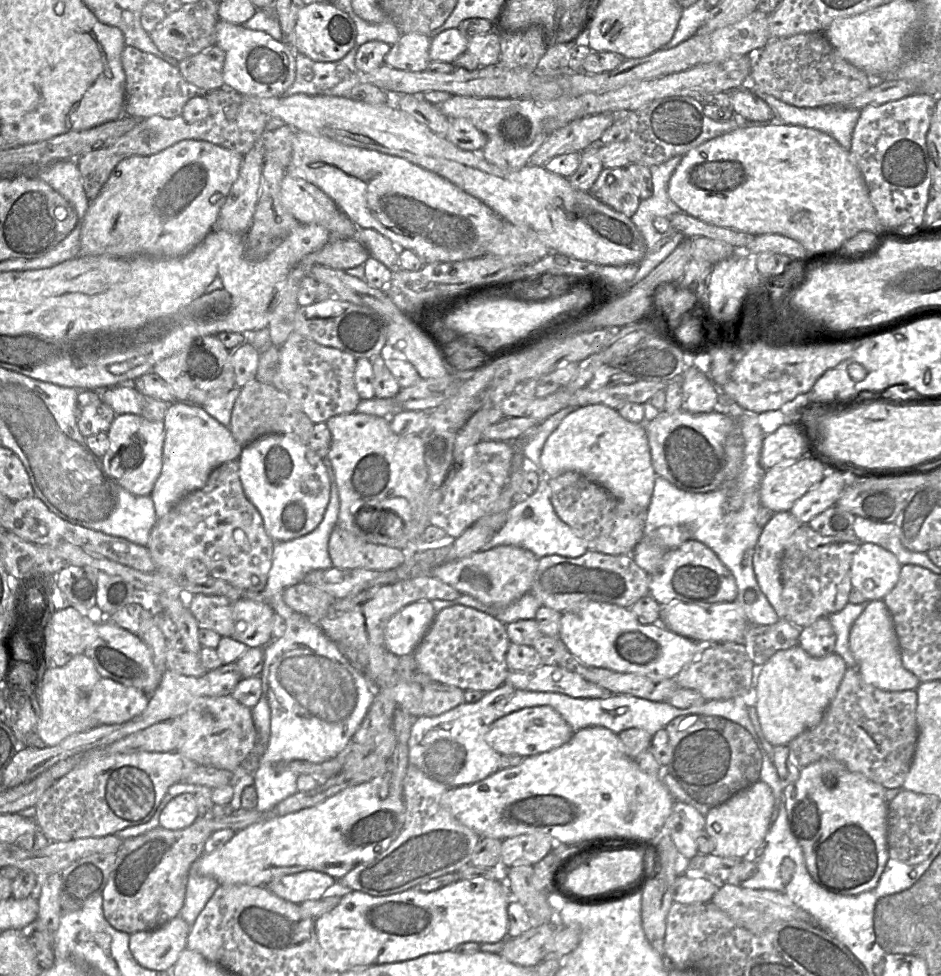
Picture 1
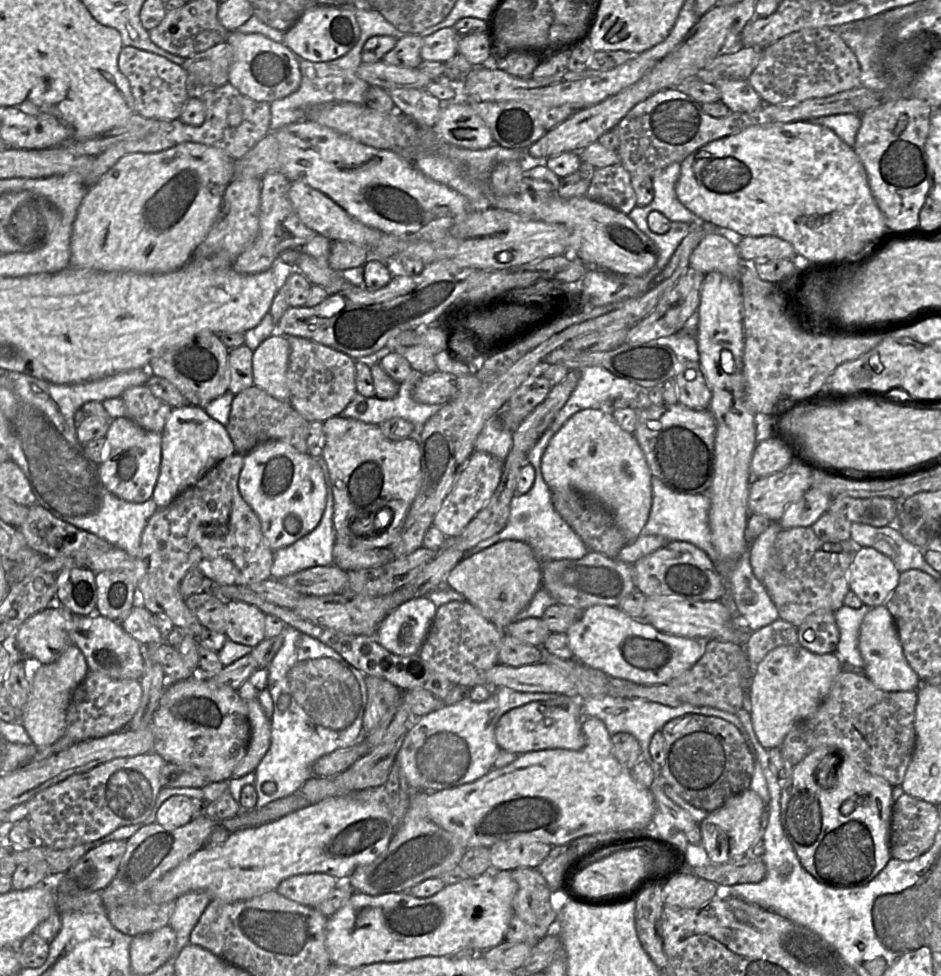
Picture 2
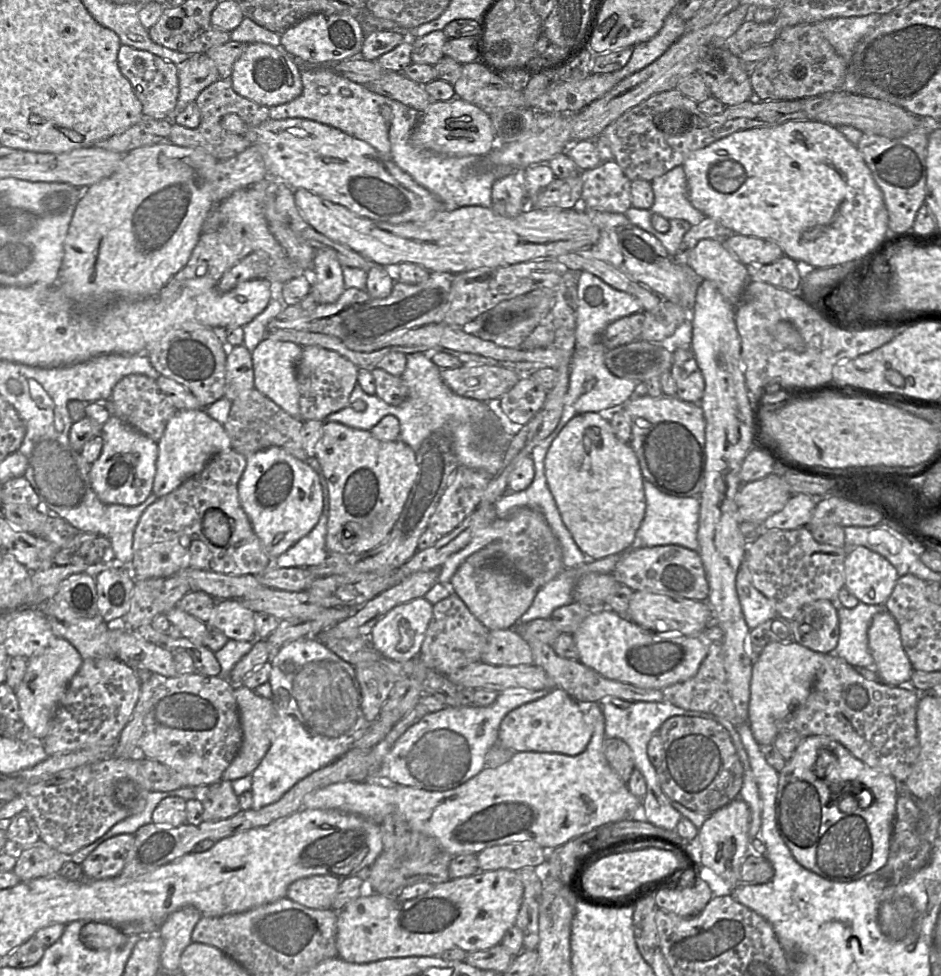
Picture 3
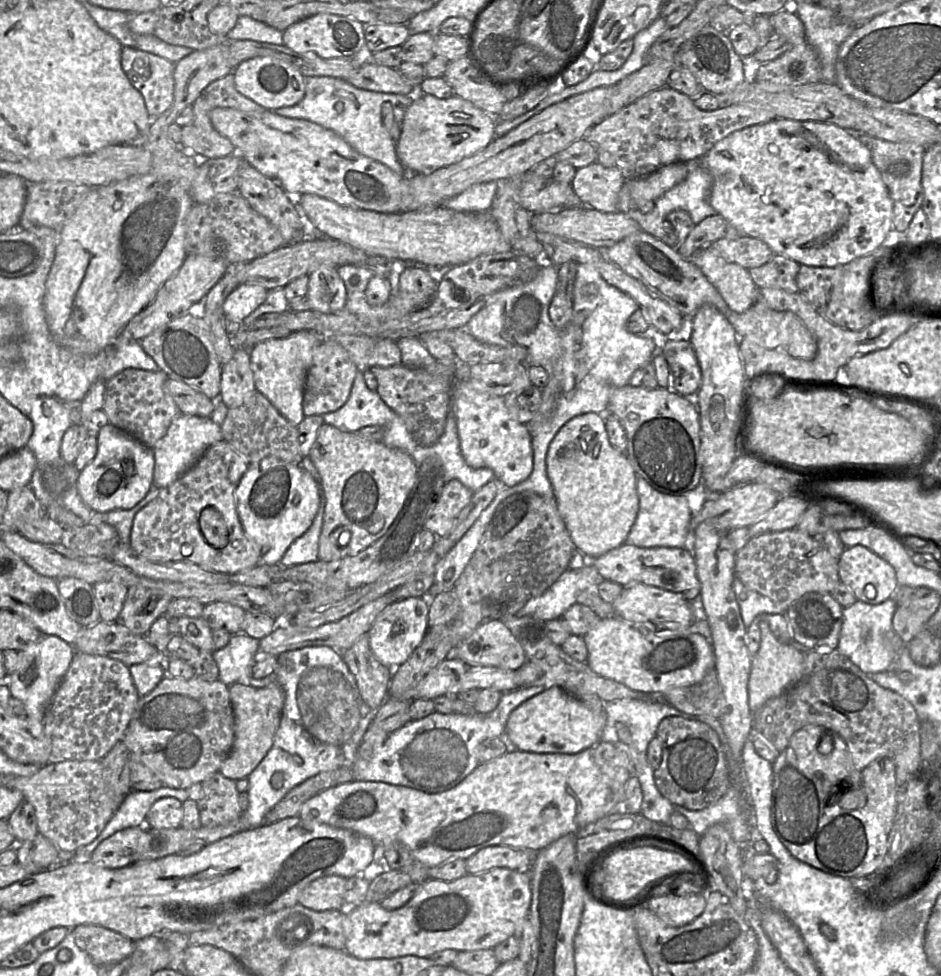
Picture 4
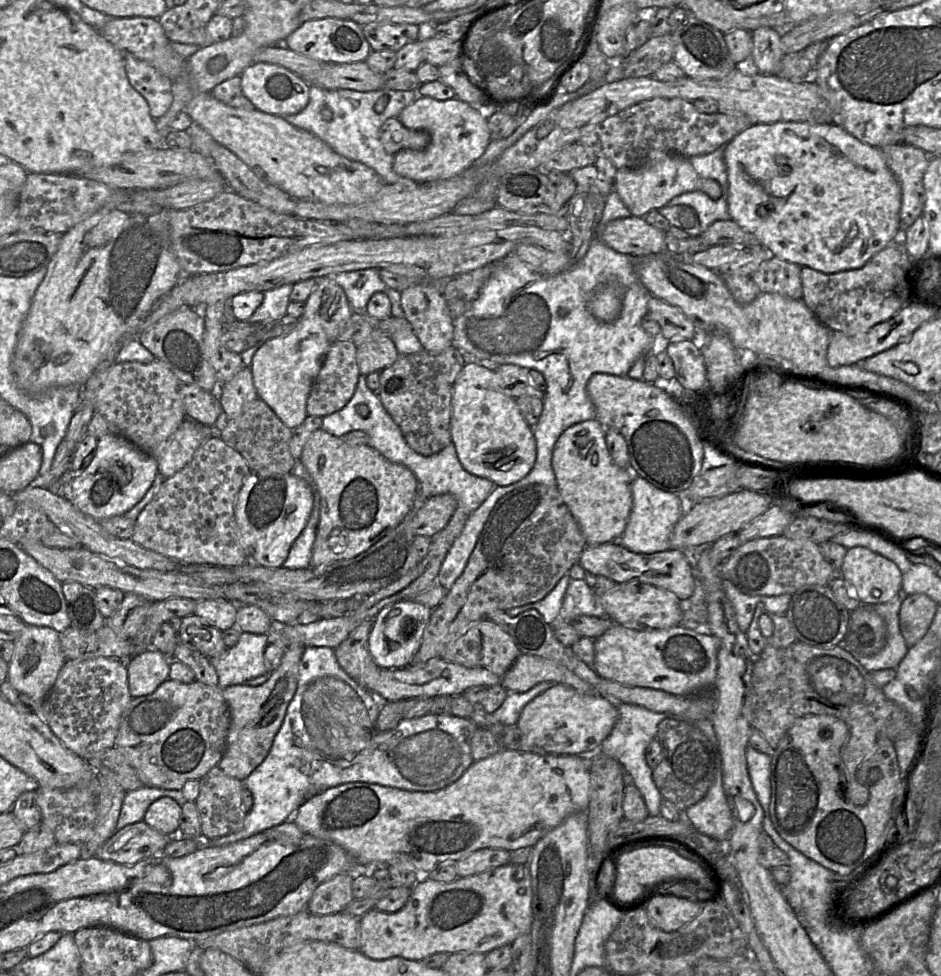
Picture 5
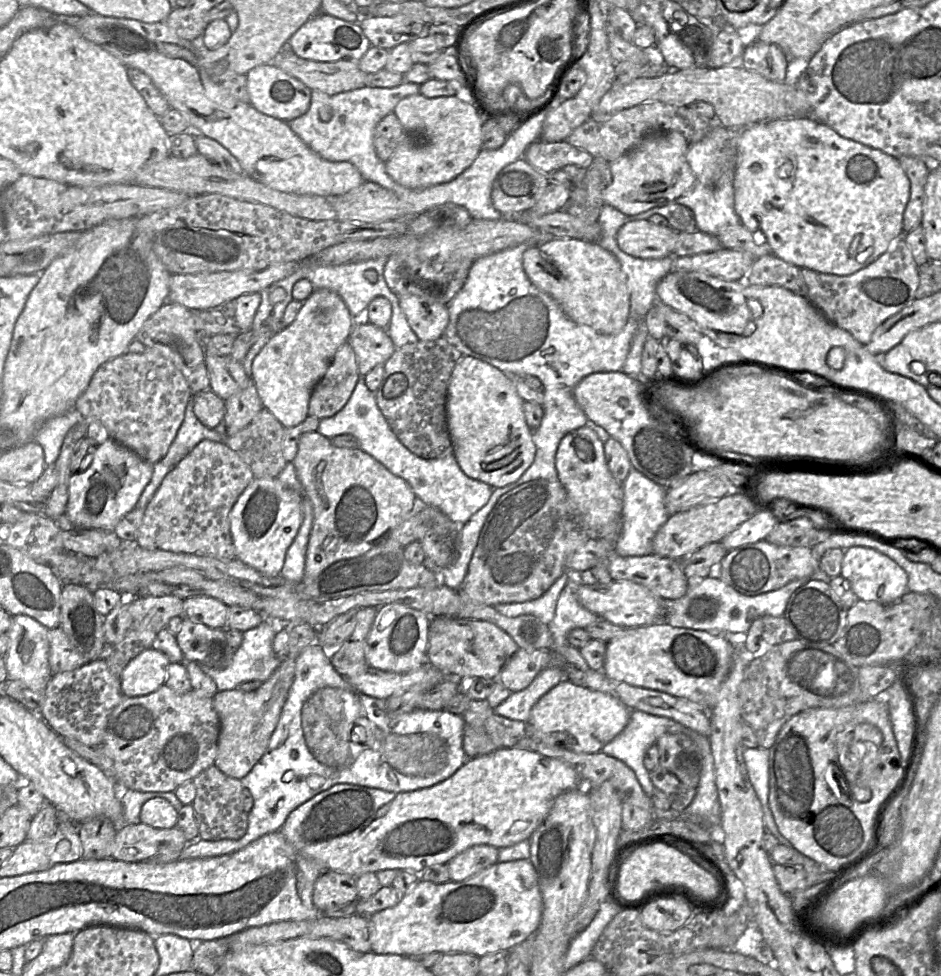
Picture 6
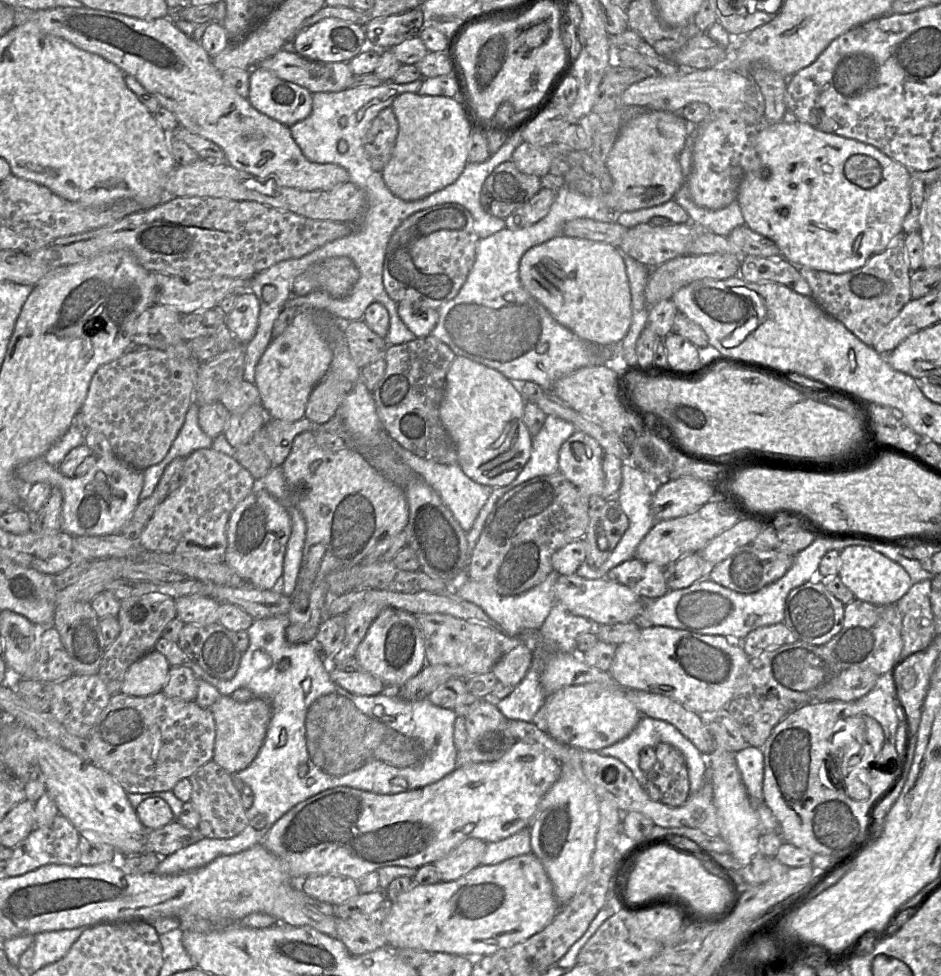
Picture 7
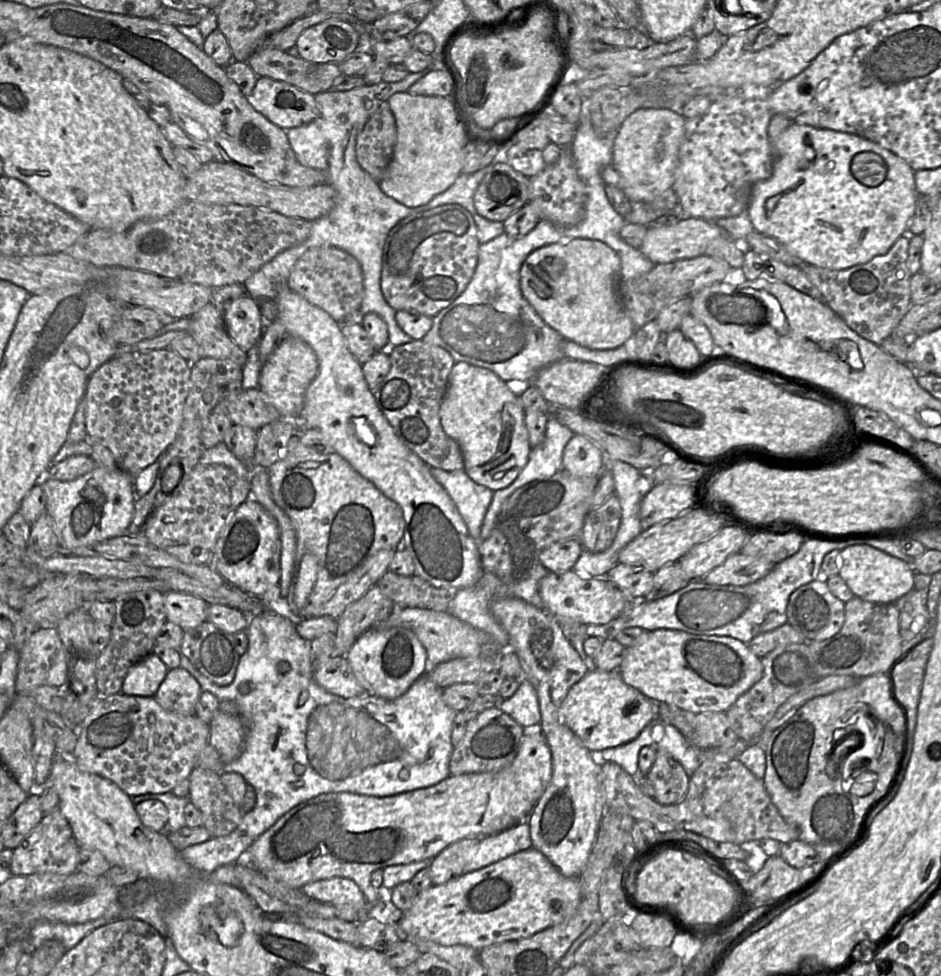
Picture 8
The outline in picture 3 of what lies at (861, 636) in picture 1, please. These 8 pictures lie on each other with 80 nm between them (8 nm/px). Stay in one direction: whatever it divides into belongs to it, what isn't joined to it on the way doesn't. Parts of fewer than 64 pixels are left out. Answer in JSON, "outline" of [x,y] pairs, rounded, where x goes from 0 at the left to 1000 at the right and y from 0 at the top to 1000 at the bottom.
{"outline":[[[944,625],[928,631],[922,663],[935,698],[947,703],[966,701],[970,683],[960,664],[954,639]]]}

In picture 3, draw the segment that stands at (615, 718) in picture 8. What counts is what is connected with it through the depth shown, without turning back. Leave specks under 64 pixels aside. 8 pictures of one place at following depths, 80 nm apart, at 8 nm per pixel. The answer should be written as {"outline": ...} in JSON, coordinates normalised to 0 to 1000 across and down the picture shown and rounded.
{"outline":[[[588,704],[583,711],[558,720],[535,736],[529,758],[546,770],[587,770],[600,774],[618,772],[630,751],[630,744],[622,730],[622,723],[613,719],[595,704]]]}

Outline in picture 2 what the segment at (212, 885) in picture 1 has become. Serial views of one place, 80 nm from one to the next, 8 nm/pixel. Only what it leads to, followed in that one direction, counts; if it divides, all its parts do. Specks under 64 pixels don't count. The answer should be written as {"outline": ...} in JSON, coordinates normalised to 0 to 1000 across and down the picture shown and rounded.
{"outline":[[[218,913],[194,916],[186,923],[186,930],[179,948],[187,957],[186,980],[201,967],[202,957],[224,923]]]}

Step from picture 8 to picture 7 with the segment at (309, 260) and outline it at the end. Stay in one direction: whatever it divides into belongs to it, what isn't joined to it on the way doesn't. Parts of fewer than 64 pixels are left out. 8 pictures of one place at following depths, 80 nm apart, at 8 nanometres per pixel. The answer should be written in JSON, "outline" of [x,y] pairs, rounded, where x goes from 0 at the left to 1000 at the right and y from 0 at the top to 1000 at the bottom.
{"outline":[[[350,264],[330,272],[312,286],[310,303],[324,303],[341,297],[355,305],[367,305],[380,286],[382,278],[372,264]]]}

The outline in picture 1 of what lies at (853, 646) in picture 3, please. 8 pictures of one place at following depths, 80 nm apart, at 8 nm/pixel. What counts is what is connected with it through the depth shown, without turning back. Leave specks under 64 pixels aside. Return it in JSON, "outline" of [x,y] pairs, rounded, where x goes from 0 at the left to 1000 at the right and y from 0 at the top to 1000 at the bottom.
{"outline":[[[923,616],[917,619],[900,618],[892,627],[881,630],[881,636],[888,651],[887,667],[898,678],[900,685],[909,685],[912,682],[902,664],[902,650],[909,635],[914,631]]]}

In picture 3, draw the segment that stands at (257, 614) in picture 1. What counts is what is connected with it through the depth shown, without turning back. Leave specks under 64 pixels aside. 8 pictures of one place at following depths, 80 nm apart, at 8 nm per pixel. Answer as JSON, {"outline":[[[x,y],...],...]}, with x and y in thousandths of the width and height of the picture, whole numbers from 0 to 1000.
{"outline":[[[231,615],[219,639],[224,644],[234,645],[245,656],[270,658],[273,656],[270,631],[271,627],[254,615]]]}

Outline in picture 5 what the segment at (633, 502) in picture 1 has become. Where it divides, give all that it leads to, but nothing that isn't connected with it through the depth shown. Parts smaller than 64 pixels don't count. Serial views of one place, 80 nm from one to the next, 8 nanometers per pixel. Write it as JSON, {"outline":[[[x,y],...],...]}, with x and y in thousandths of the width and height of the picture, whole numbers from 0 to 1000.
{"outline":[[[632,428],[603,439],[589,456],[587,480],[593,503],[615,538],[624,558],[656,554],[671,526],[671,499],[675,484],[670,480],[660,480],[650,472],[641,435]]]}

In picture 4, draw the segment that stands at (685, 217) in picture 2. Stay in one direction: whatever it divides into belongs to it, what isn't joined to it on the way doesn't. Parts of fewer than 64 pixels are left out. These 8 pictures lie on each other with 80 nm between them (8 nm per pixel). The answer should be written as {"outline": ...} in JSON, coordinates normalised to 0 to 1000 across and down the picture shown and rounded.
{"outline":[[[743,163],[729,167],[731,179],[727,185],[709,196],[695,208],[692,216],[705,226],[711,218],[726,215],[732,218],[740,231],[750,222],[762,219],[753,205],[758,190],[758,180]]]}

